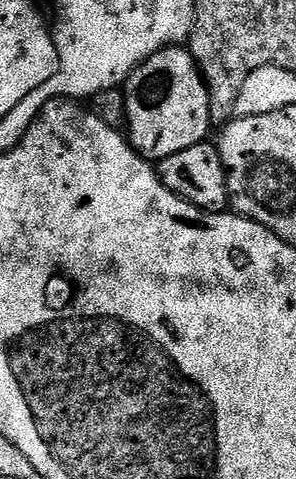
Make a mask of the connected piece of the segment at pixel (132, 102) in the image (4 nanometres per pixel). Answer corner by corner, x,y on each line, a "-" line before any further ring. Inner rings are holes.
166,46
138,64
123,85
127,139
150,162
159,162
206,139
211,129
209,91
188,47

